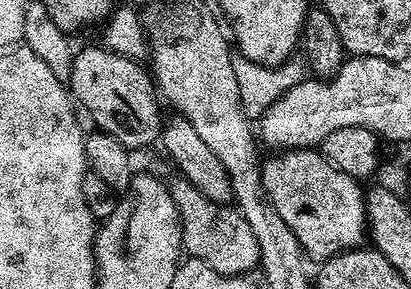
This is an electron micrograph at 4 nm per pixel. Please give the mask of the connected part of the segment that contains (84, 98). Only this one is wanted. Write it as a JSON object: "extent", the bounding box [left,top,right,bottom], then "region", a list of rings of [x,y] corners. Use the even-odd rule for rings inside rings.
{"extent":[69,44,165,151],"region":[[[98,44],[91,45],[88,49],[80,48],[73,59],[69,92],[76,102],[95,120],[94,128],[100,133],[113,135],[127,148],[128,151],[143,149],[160,140],[161,130],[165,120],[164,114],[159,114],[161,97],[157,92],[157,86],[152,74],[142,69],[140,62],[133,57],[122,57],[120,53],[114,53],[100,47]]]}

